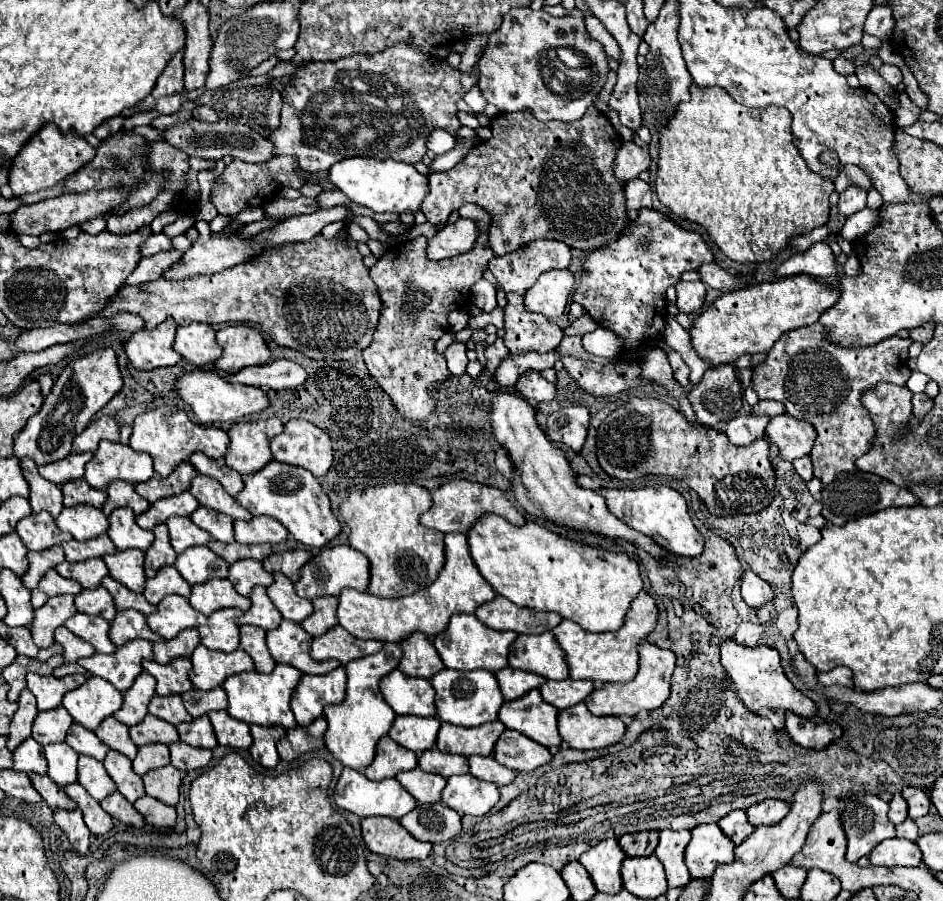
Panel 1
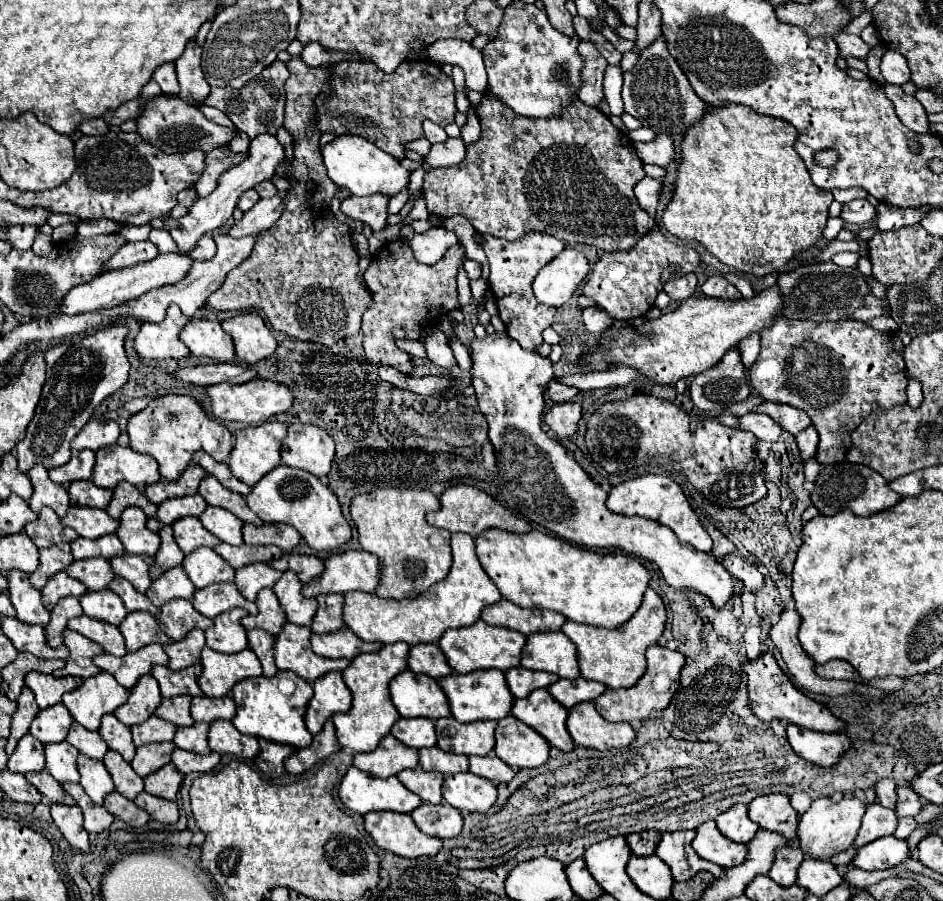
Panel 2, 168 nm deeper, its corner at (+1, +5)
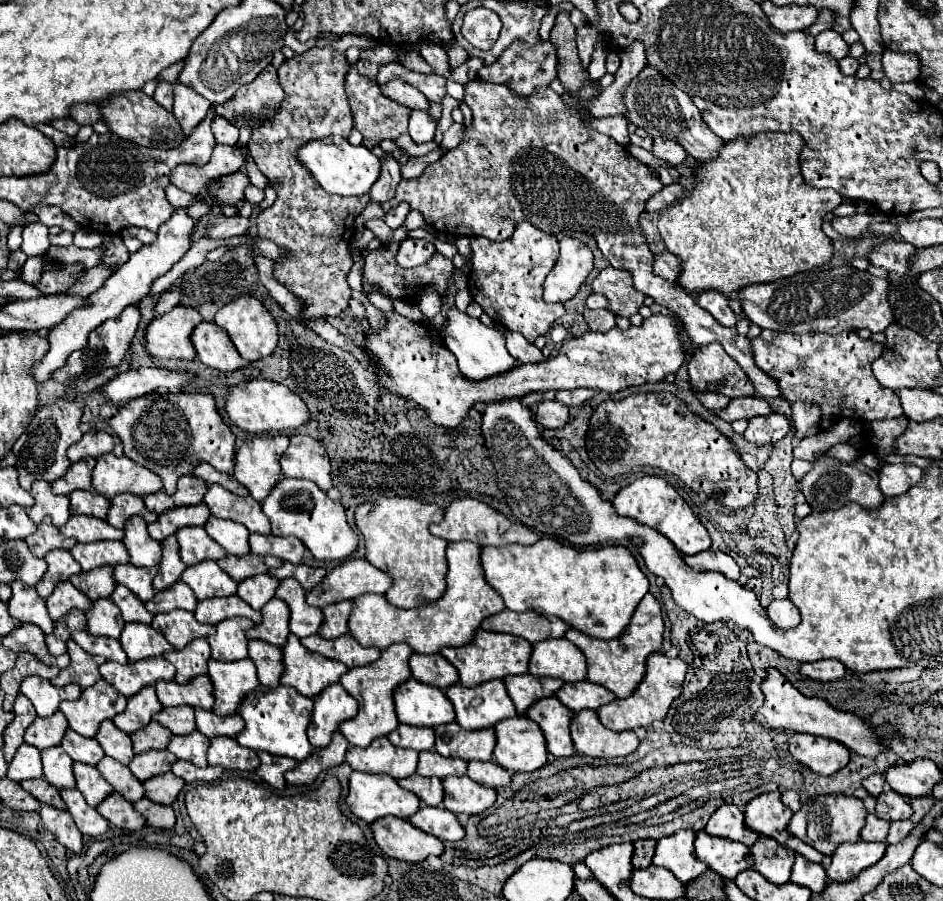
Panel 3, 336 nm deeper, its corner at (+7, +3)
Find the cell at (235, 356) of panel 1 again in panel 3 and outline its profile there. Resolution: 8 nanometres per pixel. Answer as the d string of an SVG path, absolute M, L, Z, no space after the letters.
M240 297L240 299L224 305L216 313L216 319L214 321L216 321L216 325L220 325L228 333L228 337L234 343L236 351L246 361L258 361L262 357L268 357L276 349L276 343L278 343L278 327L276 327L276 321L264 309L264 305L258 299L254 299L254 297Z

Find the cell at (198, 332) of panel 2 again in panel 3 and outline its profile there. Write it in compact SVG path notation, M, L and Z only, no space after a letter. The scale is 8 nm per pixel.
M202 321L194 329L194 335L190 337L190 341L194 343L194 349L196 349L198 359L204 365L212 367L212 369L236 371L236 369L248 365L248 361L242 359L238 355L238 351L234 349L234 345L228 339L226 331L222 331L216 323Z

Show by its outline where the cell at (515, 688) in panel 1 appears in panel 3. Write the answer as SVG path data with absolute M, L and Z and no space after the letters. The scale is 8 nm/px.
M530 673L526 675L514 675L510 679L504 679L508 695L512 697L516 711L522 715L530 703L554 695L554 691L558 691L558 687L564 685L562 679L552 679L552 677L534 677Z

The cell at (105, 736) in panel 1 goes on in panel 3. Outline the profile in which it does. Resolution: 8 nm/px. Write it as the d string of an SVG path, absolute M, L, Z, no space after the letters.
M106 719L102 723L102 727L98 729L98 735L96 735L96 741L102 745L104 753L110 755L112 759L120 761L122 765L128 765L134 757L134 751L132 751L132 741L130 741L130 735L120 731L112 719Z

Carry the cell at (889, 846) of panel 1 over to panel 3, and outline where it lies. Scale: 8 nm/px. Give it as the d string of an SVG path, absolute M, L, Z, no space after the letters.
M844 843L844 847L838 847L838 851L832 855L832 863L826 869L828 877L832 881L848 881L856 877L862 869L872 867L882 859L886 853L886 843Z

